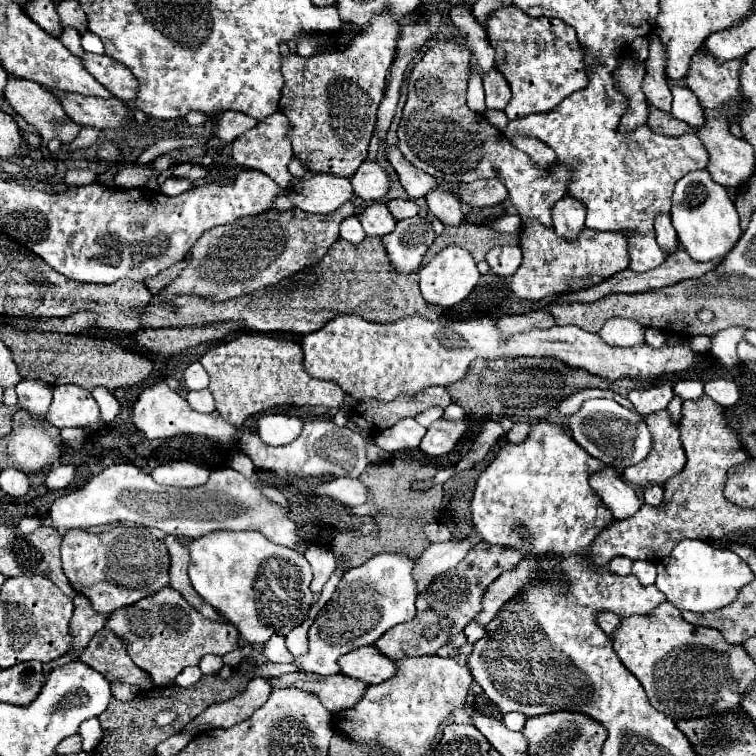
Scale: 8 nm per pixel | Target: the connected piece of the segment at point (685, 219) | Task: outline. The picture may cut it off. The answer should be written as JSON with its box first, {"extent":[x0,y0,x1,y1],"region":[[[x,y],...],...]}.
{"extent":[671,170,741,262],"region":[[[693,170],[675,184],[671,222],[677,230],[679,242],[697,262],[709,262],[727,256],[731,252],[731,246],[735,246],[741,238],[739,214],[735,210],[733,200],[729,198],[727,188],[713,182],[707,170]]]}

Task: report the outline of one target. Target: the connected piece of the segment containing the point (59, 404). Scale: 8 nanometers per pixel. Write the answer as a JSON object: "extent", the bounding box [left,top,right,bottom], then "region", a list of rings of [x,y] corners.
{"extent":[47,384,99,428],"region":[[[63,384],[53,388],[53,402],[47,410],[49,424],[57,428],[99,428],[99,406],[91,392],[81,386]]]}

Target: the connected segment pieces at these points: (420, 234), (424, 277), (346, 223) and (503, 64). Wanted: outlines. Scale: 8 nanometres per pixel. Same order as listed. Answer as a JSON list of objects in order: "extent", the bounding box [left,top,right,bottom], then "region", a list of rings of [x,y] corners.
[{"extent":[383,216,444,274],"region":[[[413,216],[397,222],[395,230],[383,236],[383,244],[387,248],[389,260],[393,262],[393,268],[401,274],[417,272],[421,268],[423,254],[431,246],[435,234],[441,234],[444,228],[439,218],[433,218],[431,226],[431,220],[427,216]]]},{"extent":[419,246,481,308],"region":[[[449,246],[449,248],[443,248],[437,256],[431,258],[431,262],[427,266],[423,266],[419,270],[421,294],[429,304],[451,308],[451,306],[459,304],[461,300],[465,300],[471,294],[471,290],[475,288],[479,276],[481,274],[477,270],[477,264],[471,258],[471,254],[463,248],[459,248],[459,246]]]},{"extent":[339,216,365,244],"region":[[[349,216],[349,218],[345,218],[345,220],[341,222],[341,226],[339,226],[339,236],[341,236],[343,240],[351,242],[351,244],[359,244],[359,242],[363,242],[365,232],[363,232],[363,228],[361,228],[359,218],[357,218],[357,216]]]},{"extent":[487,6,587,120],"region":[[[517,6],[499,8],[487,20],[487,36],[495,50],[495,68],[507,78],[507,82],[513,90],[513,98],[511,98],[509,106],[505,108],[505,114],[509,120],[517,120],[517,118],[523,118],[529,114],[549,112],[561,100],[565,100],[573,92],[587,86],[583,48],[575,38],[575,30],[569,24],[561,22],[559,18],[531,18]]]}]

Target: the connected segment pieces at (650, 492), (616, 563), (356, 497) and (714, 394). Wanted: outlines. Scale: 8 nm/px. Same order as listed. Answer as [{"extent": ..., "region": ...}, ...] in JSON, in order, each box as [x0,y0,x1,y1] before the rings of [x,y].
[{"extent":[643,486,663,506],"region":[[[651,486],[651,488],[645,490],[643,498],[645,498],[645,504],[649,504],[649,506],[661,506],[661,502],[663,502],[663,488]]]},{"extent":[609,556,631,574],"region":[[[617,556],[609,562],[609,568],[615,572],[615,574],[631,574],[631,560],[625,558],[625,556]]]},{"extent":[317,478,367,506],"region":[[[333,478],[331,482],[319,484],[317,494],[335,498],[349,506],[359,506],[367,500],[367,488],[357,478]]]},{"extent":[705,378,739,408],"region":[[[717,378],[705,384],[705,394],[715,402],[719,402],[723,408],[731,408],[739,400],[739,386],[733,380]]]}]

